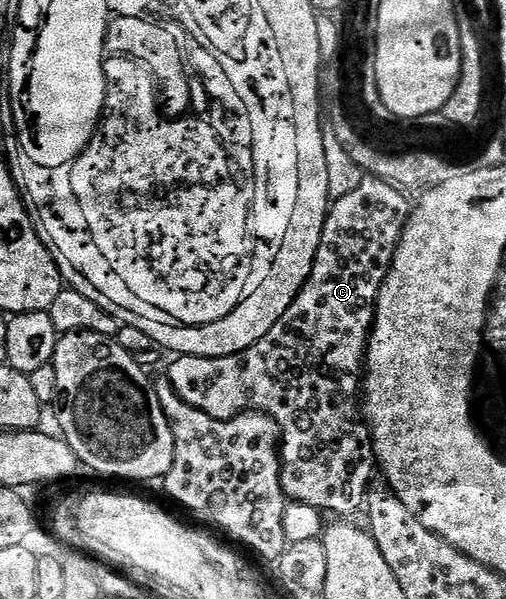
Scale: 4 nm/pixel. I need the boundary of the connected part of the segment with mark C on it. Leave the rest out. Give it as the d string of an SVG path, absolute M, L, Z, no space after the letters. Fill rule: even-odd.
M366 175L363 181L359 181L359 186L352 193L347 193L347 197L339 197L332 200L327 221L323 225L323 241L319 241L319 253L315 253L315 265L311 269L311 277L303 285L301 292L295 297L291 309L279 317L279 321L251 349L243 353L235 353L231 357L191 357L190 355L177 355L174 363L169 367L167 382L173 386L173 391L187 405L199 409L216 419L233 419L236 415L244 415L246 411L259 411L277 422L277 428L281 430L281 484L285 490L286 500L311 505L316 511L337 515L333 517L353 517L357 510L364 508L367 503L367 496L371 490L369 482L375 475L375 456L373 453L373 437L370 424L361 416L363 408L363 368L365 356L369 349L369 335L373 332L373 318L377 312L377 298L379 289L391 269L391 263L397 252L397 246L401 240L401 234L407 224L411 214L410 196L401 188L391 185L374 175Z

